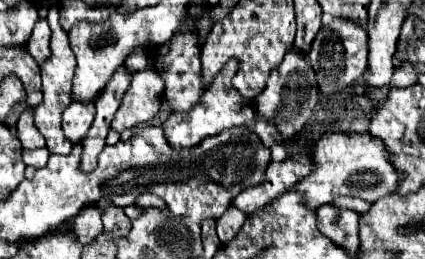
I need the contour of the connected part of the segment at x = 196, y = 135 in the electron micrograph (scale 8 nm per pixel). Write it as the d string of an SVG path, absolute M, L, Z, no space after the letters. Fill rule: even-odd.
M230 59L222 71L216 75L216 79L212 81L212 85L206 89L204 97L200 99L200 103L190 111L190 113L174 113L170 115L164 123L162 123L162 129L164 129L164 135L168 139L168 143L176 149L180 147L194 147L198 145L204 137L210 137L210 135L218 135L220 131L224 129L230 129L234 125L246 125L246 127L252 127L254 125L254 107L250 105L252 101L240 97L240 93L236 93L236 89L232 89L232 77L236 75L236 69L238 69L238 61L236 59Z

